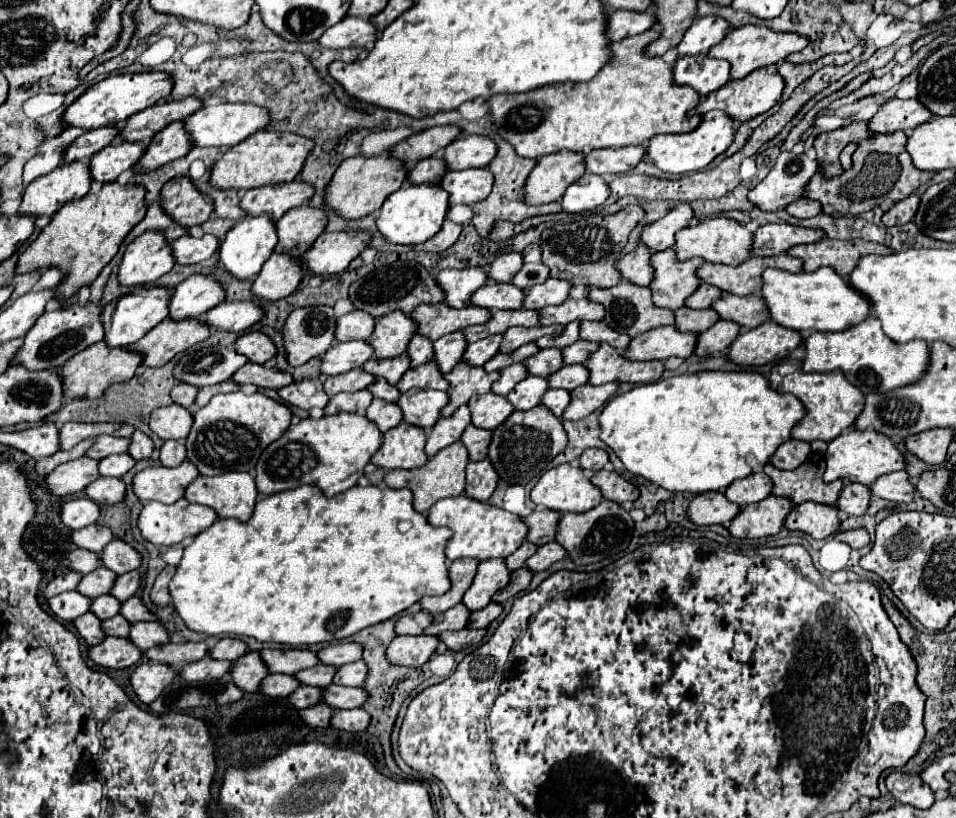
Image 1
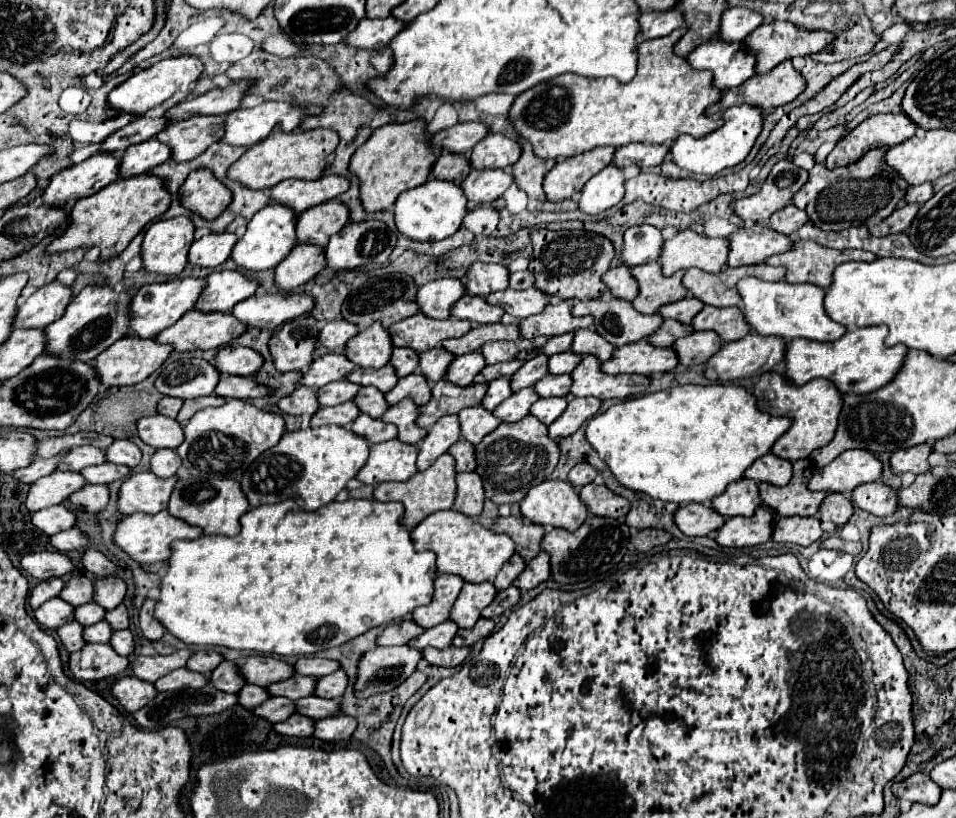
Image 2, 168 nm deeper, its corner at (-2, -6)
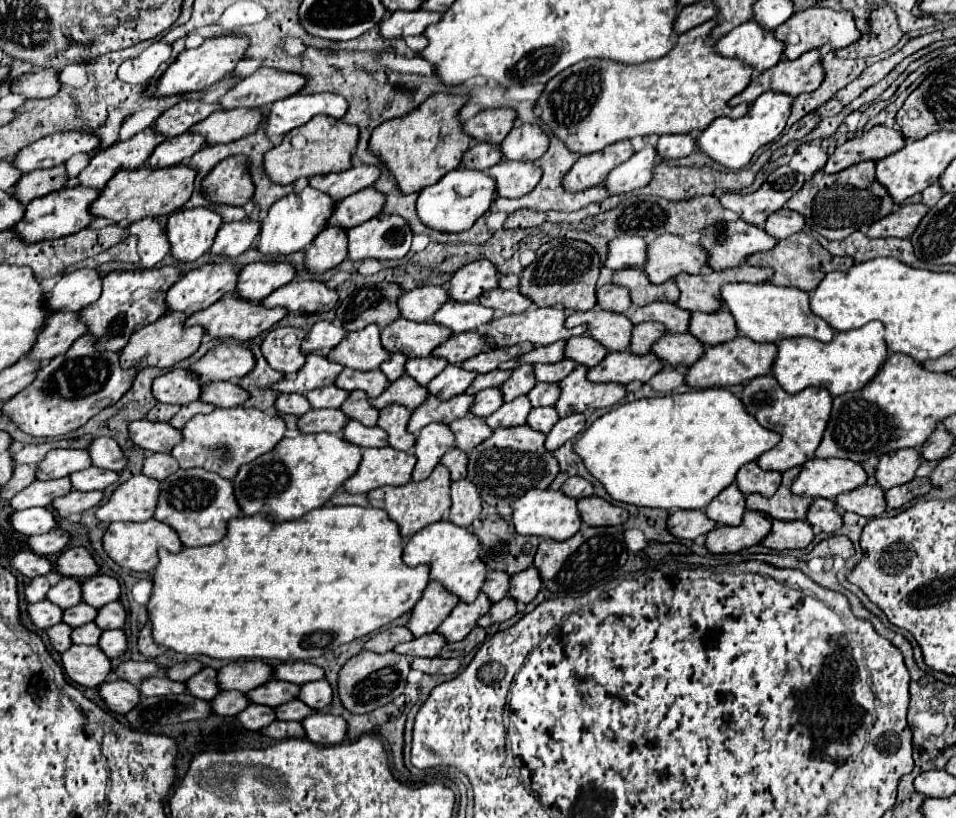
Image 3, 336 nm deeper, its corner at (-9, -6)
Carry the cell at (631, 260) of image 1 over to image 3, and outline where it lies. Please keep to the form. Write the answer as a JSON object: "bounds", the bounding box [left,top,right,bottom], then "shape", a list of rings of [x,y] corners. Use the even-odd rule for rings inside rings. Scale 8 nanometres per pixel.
{"bounds":[596,285,632,313],"shape":[[[602,285],[596,289],[596,299],[598,299],[598,307],[604,311],[614,311],[614,313],[626,313],[628,307],[632,305],[628,289],[618,287],[618,285]]]}

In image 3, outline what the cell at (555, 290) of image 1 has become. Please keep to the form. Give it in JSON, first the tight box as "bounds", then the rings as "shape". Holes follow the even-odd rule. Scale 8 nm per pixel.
{"bounds":[478,289,532,313],"shape":[[[492,289],[478,299],[484,307],[490,307],[494,311],[502,313],[522,313],[532,307],[532,301],[526,299],[518,291],[504,291],[504,289]]]}

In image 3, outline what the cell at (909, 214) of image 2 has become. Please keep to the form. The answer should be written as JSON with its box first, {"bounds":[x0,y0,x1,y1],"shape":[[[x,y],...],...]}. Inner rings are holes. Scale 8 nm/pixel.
{"bounds":[868,203,928,239],"shape":[[[918,203],[918,205],[900,205],[900,209],[876,223],[870,225],[868,229],[868,237],[898,237],[898,239],[906,239],[914,233],[914,229],[918,227],[920,219],[928,213],[928,207]]]}

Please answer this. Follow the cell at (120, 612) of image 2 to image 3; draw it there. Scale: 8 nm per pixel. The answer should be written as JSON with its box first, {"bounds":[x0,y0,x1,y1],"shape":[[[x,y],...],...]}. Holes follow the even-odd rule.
{"bounds":[94,601,126,631],"shape":[[[114,601],[114,603],[108,603],[108,605],[100,607],[94,621],[98,623],[98,627],[102,631],[104,629],[122,629],[122,625],[126,621],[126,611],[120,605],[120,601]]]}

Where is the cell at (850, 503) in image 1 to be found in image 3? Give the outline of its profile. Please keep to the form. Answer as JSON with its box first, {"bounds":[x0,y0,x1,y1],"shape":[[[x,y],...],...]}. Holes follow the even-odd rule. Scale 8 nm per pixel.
{"bounds":[806,499,842,533],"shape":[[[814,499],[812,507],[808,507],[806,521],[810,525],[820,527],[820,531],[824,531],[824,533],[834,533],[836,529],[842,527],[842,517],[840,517],[834,501],[828,501],[828,499]]]}

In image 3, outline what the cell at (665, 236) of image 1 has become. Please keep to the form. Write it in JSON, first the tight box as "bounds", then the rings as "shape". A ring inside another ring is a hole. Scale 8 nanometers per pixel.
{"bounds":[604,235,646,271],"shape":[[[622,235],[608,243],[604,267],[618,271],[618,269],[642,269],[646,261],[646,241],[640,237]]]}

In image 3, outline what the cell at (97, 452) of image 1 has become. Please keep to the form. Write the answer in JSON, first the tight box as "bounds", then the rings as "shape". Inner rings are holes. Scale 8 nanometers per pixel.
{"bounds":[36,449,90,481],"shape":[[[52,449],[46,453],[46,457],[36,465],[36,479],[46,481],[46,479],[58,479],[58,477],[68,477],[76,471],[82,471],[90,467],[90,457],[88,451],[80,449]]]}

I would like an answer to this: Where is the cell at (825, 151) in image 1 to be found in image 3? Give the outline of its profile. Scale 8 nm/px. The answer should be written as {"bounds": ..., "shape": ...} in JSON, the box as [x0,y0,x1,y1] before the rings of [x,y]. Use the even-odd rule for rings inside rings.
{"bounds":[786,163,894,239],"shape":[[[858,163],[840,173],[826,175],[818,171],[812,179],[804,183],[804,187],[788,199],[786,207],[798,211],[806,219],[806,227],[820,233],[826,239],[844,239],[850,233],[858,231],[862,225],[870,225],[886,215],[890,215],[894,201],[886,193],[886,189],[874,177],[876,163]],[[822,229],[822,231],[820,231]]]}

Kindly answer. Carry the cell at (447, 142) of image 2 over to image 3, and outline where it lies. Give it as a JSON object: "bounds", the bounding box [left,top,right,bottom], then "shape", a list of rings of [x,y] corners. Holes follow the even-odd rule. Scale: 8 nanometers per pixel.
{"bounds":[464,109,516,143],"shape":[[[484,109],[464,123],[464,131],[476,141],[502,143],[516,121],[514,109]]]}

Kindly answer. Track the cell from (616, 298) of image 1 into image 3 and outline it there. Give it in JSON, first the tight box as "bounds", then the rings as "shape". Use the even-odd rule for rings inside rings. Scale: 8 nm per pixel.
{"bounds":[564,307,632,351],"shape":[[[594,307],[590,311],[576,311],[566,317],[564,323],[568,329],[576,325],[588,325],[586,335],[602,343],[608,351],[626,351],[630,345],[632,323],[626,315],[616,315],[612,311],[602,311]]]}

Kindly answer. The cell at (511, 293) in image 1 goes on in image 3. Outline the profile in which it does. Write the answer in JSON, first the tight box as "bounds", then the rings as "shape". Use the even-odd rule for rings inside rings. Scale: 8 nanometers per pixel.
{"bounds":[434,299,494,333],"shape":[[[448,299],[440,311],[434,315],[434,323],[448,327],[452,333],[464,333],[474,331],[486,325],[492,319],[494,311],[488,307],[482,307],[480,303],[458,303]]]}

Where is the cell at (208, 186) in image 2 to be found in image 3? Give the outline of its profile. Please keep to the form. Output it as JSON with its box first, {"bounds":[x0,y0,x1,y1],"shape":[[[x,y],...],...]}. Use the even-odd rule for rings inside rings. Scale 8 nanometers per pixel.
{"bounds":[202,155,254,205],"shape":[[[232,155],[220,161],[204,179],[202,191],[212,203],[246,205],[254,191],[252,177],[248,175],[248,159]]]}

